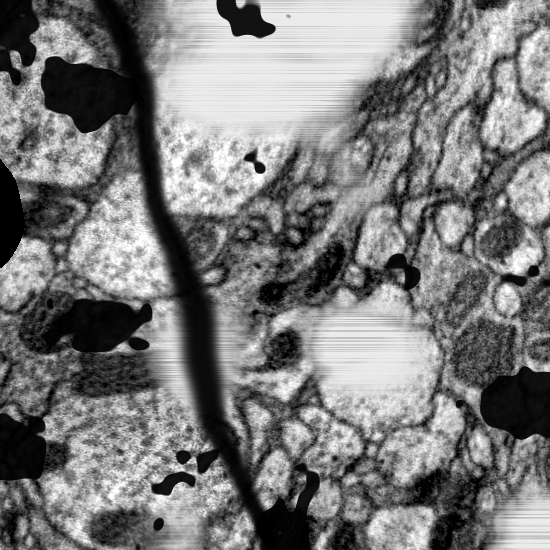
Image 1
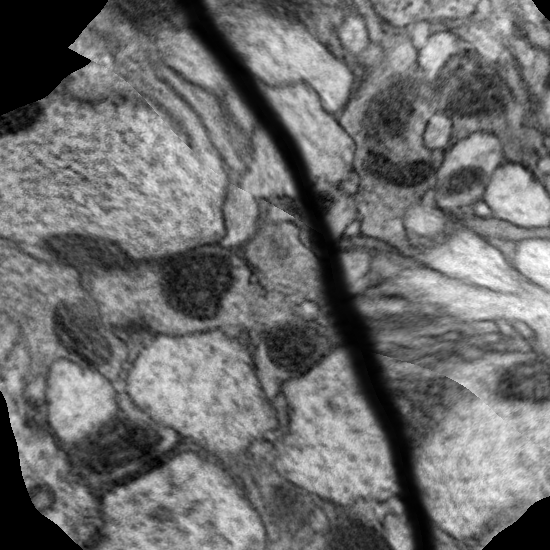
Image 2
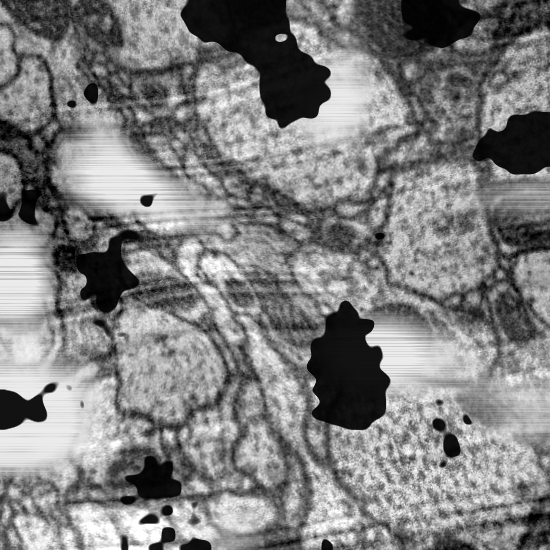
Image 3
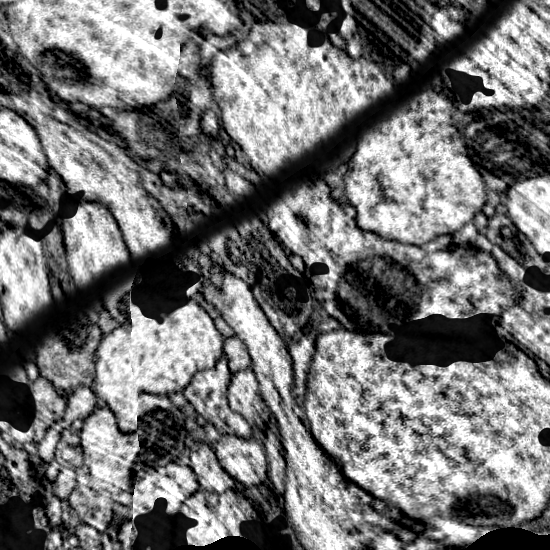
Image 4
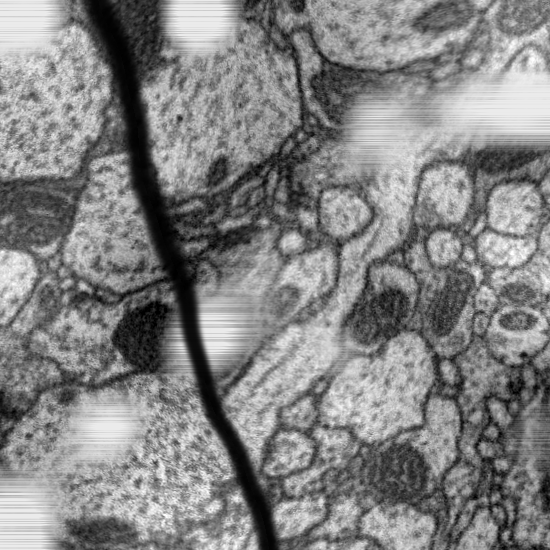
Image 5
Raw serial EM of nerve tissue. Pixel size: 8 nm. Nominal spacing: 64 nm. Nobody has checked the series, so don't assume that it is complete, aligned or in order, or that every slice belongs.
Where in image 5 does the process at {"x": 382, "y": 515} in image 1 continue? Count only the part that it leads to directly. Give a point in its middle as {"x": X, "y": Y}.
{"x": 406, "y": 534}

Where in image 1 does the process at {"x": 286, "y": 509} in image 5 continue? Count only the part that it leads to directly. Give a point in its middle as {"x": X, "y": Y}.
{"x": 321, "y": 500}

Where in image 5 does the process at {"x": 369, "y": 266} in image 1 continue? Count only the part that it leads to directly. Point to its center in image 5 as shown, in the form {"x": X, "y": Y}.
{"x": 343, "y": 210}

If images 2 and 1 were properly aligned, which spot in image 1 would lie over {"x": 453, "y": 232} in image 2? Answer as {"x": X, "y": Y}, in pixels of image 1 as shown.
{"x": 466, "y": 202}

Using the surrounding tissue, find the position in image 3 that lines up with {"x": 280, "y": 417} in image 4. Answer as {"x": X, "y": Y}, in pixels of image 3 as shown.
{"x": 299, "y": 464}

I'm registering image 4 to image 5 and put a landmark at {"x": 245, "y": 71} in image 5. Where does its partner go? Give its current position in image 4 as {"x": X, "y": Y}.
{"x": 277, "y": 77}

